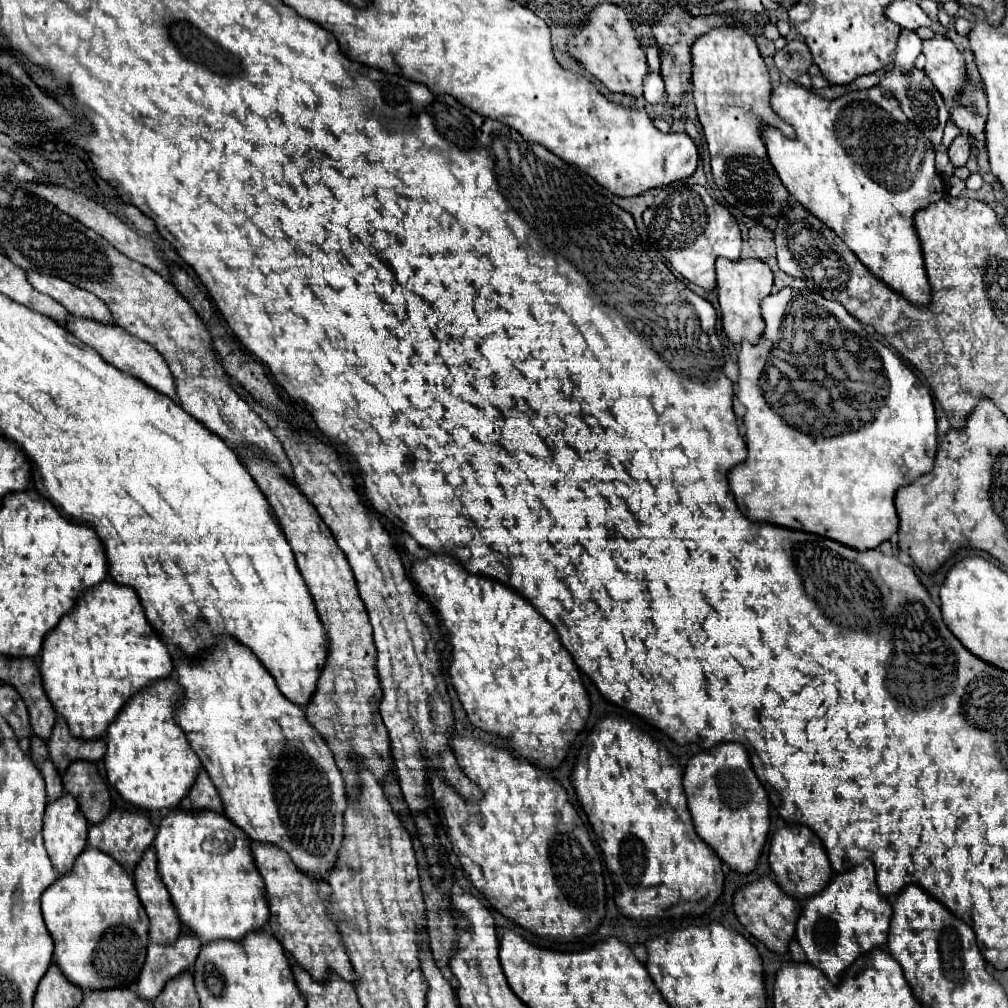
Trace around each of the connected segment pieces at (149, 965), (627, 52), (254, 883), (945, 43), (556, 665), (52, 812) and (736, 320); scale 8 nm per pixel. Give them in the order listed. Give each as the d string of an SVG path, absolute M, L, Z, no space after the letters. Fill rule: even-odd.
M181 936L169 946L149 944L147 960L137 982L137 996L149 1002L155 1000L171 978L187 972L193 966L199 950L201 942L197 942L193 936Z
M599 4L587 24L569 40L569 52L577 58L607 90L639 98L643 94L643 78L649 74L645 52L639 48L635 32L625 12L613 4Z
M171 810L159 824L155 838L157 866L163 884L167 886L177 916L183 926L189 928L203 944L213 940L243 940L249 932L261 930L269 920L269 908L261 898L261 874L253 866L253 854L249 854L249 838L223 814L187 814Z
M943 36L925 40L923 54L927 58L923 72L927 74L931 84L939 90L945 104L953 108L963 96L967 84L963 54L955 48L955 44L949 38Z
M429 554L425 560L415 560L411 574L421 592L435 606L441 624L447 628L451 642L449 676L469 720L485 732L507 738L511 750L531 762L535 760L537 766L559 766L575 734L587 722L589 698L579 668L575 666L573 656L561 646L557 630L553 630L553 626L533 610L531 602L521 598L519 592L509 590L505 584L495 582L489 576L467 572L461 562L449 554Z
M63 794L47 804L43 838L49 858L61 876L71 872L77 856L85 850L87 830L89 824L71 794Z
M717 258L717 298L721 306L721 322L727 338L735 344L741 340L747 342L757 342L757 338L763 334L765 322L759 312L759 302L767 294L771 294L773 286L773 272L769 266L757 258L745 258L739 262L727 260L727 258Z

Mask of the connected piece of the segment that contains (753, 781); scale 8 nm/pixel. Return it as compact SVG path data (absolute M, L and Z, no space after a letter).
M723 742L689 758L683 788L697 834L733 870L751 872L769 834L769 798L753 772L745 746Z

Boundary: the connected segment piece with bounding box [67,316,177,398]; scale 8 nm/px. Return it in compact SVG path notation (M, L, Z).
M77 316L69 318L67 330L73 332L81 342L85 342L93 350L97 350L101 354L101 358L105 362L109 362L111 366L115 366L115 368L119 368L123 372L129 372L131 376L135 376L137 380L141 380L149 388L157 390L159 394L175 398L177 390L175 390L173 374L171 374L167 362L163 360L163 356L153 346L149 346L147 342L143 342L139 338L133 338L121 326L105 326L105 324L99 324L99 322L93 322L93 320L85 320L85 318L77 318Z

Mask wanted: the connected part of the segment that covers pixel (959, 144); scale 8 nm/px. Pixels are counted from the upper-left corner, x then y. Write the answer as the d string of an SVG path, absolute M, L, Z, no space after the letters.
M961 134L959 138L953 140L953 144L949 146L949 158L953 166L965 166L967 158L971 154L971 136L969 134Z

